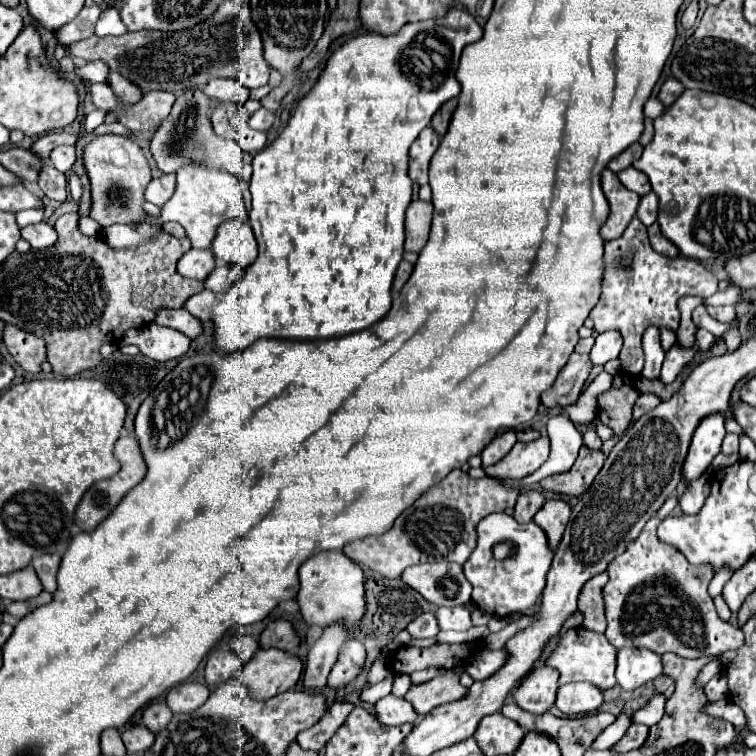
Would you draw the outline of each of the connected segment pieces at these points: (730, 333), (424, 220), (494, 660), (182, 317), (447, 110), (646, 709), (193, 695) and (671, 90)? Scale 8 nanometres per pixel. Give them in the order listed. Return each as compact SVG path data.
M738 328L727 330L722 336L730 352L735 351L741 345L742 340Z
M414 200L406 210L406 252L420 252L428 240L432 222L432 204Z
M500 648L500 650L478 650L476 656L472 658L472 662L468 664L470 666L470 676L474 680L486 680L488 676L496 674L508 660L508 652L506 648Z
M160 308L160 310L156 312L154 324L174 328L174 330L186 334L188 338L196 338L196 336L202 332L202 328L200 328L200 320L196 320L192 314L188 314L186 308L180 308L180 310Z
M452 98L452 100L444 102L442 108L432 116L432 128L436 128L436 132L438 132L440 136L446 134L448 124L450 124L450 120L452 120L452 114L454 114L456 106L458 106L458 98Z
M664 694L652 696L642 708L638 708L638 710L632 712L630 722L632 722L632 724L654 726L654 724L660 722L660 718L664 716L664 704L666 704L666 696L664 696Z
M184 682L174 686L168 696L166 696L166 704L174 714L186 714L192 712L196 708L200 708L206 700L208 700L210 690L202 684L196 682Z
M668 78L662 88L660 88L660 94L658 94L658 100L664 104L664 106L672 106L676 102L676 96L680 96L686 88L682 86L680 80L676 78Z

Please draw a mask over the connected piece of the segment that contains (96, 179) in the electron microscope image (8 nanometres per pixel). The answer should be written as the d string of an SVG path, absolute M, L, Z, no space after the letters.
M118 134L96 136L84 148L82 158L92 188L92 208L90 208L92 220L96 220L102 228L106 228L112 224L138 224L140 220L144 220L144 216L148 216L142 204L146 202L144 190L152 180L152 170L144 150L134 140Z

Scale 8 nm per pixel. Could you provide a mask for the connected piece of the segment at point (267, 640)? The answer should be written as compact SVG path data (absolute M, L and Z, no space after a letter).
M274 620L260 634L260 648L278 648L284 652L294 652L298 648L298 636L290 622Z

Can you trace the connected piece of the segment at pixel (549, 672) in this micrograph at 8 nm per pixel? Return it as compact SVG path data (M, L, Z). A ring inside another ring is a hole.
M536 668L520 688L512 694L516 704L530 712L530 714L546 714L554 702L556 702L556 690L558 690L558 676L554 668Z

